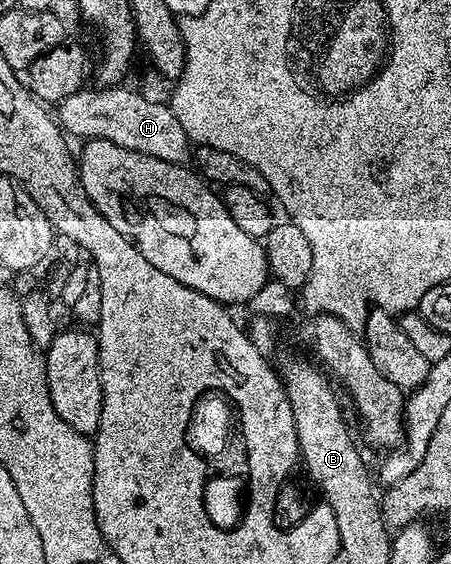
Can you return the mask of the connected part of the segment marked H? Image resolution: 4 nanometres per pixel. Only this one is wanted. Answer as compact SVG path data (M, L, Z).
M126 84L93 89L80 89L57 103L56 121L67 135L75 134L78 140L112 140L112 144L120 144L120 148L128 148L144 156L156 156L156 160L165 162L186 164L191 161L192 143L165 101L153 102L129 90Z

